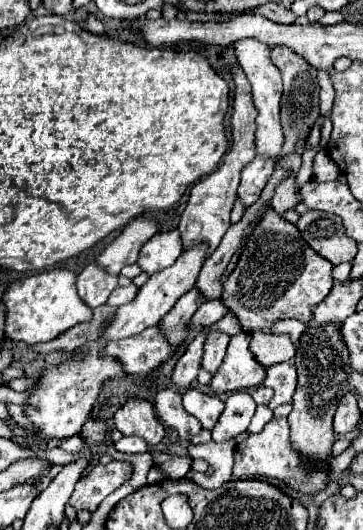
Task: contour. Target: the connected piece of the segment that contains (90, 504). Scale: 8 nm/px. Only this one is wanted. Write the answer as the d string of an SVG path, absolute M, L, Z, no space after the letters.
M110 461L106 465L96 465L92 471L76 483L76 489L70 497L74 509L96 511L100 501L116 491L132 475L132 465L124 461Z

